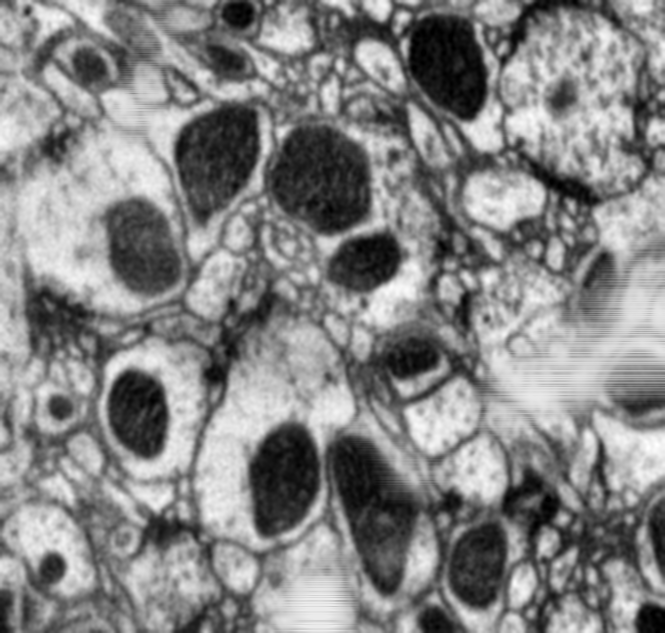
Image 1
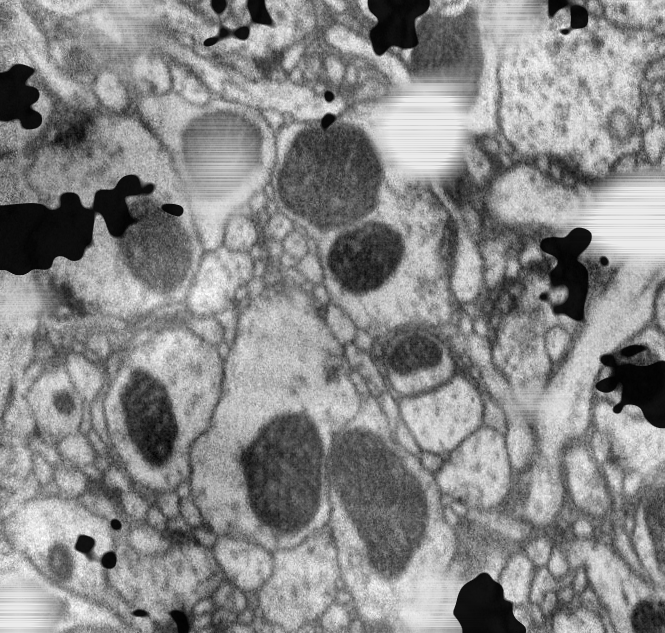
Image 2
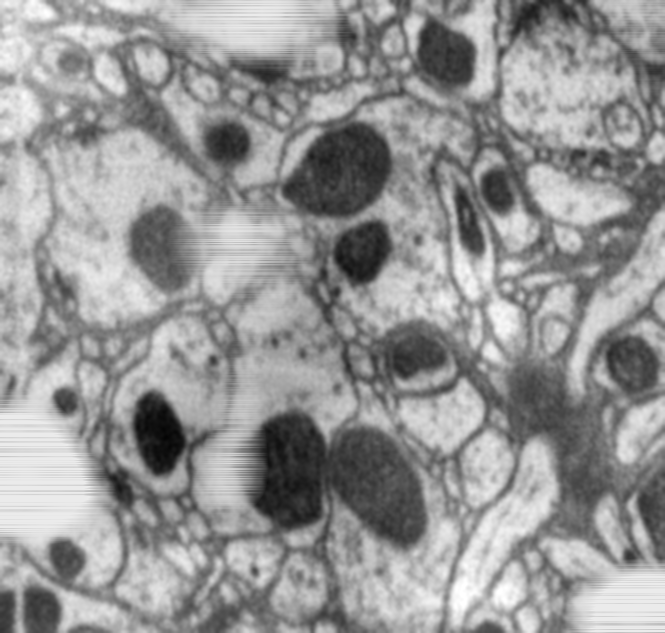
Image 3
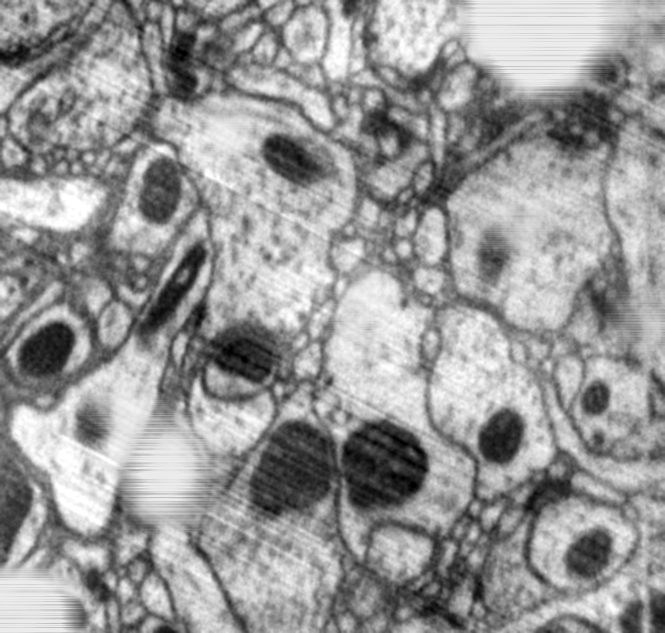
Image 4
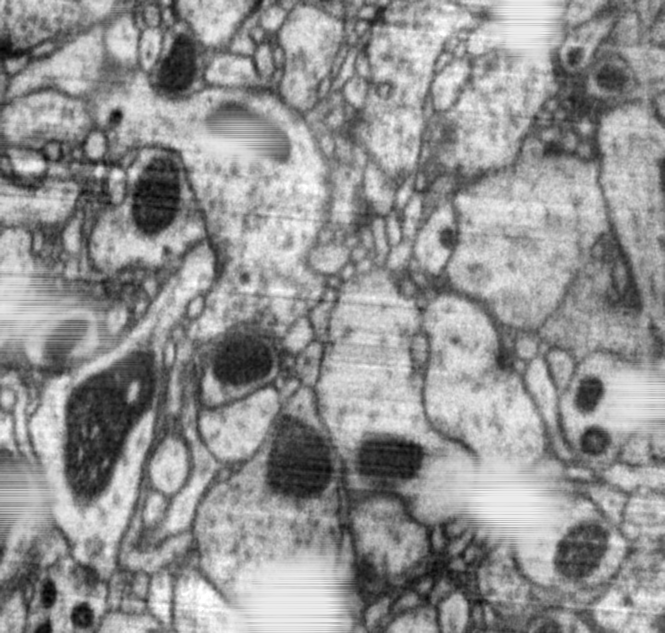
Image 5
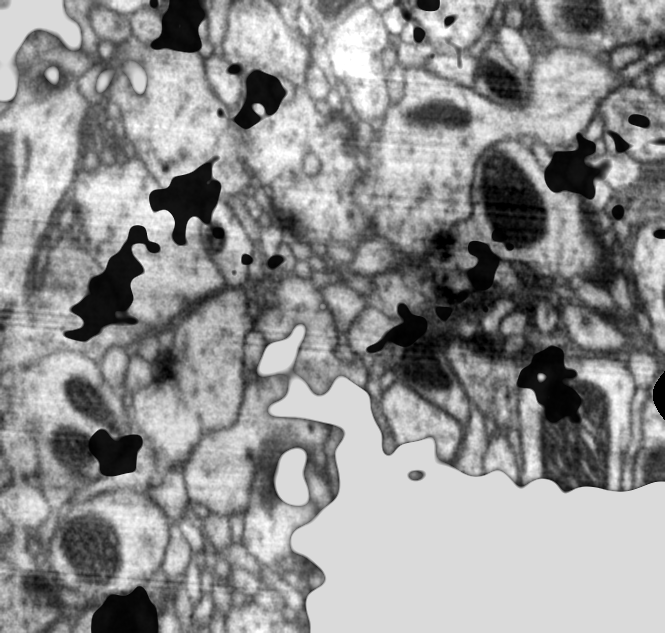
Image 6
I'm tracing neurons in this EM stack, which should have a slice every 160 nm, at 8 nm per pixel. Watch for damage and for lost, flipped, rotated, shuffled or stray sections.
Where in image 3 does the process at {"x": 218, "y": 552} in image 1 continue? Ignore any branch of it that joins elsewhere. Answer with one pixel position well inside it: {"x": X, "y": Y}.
{"x": 257, "y": 561}

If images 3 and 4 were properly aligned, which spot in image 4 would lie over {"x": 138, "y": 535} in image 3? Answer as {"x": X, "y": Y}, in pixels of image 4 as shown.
{"x": 526, "y": 535}

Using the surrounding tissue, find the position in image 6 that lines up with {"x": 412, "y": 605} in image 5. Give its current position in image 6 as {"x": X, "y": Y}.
{"x": 252, "y": 605}

